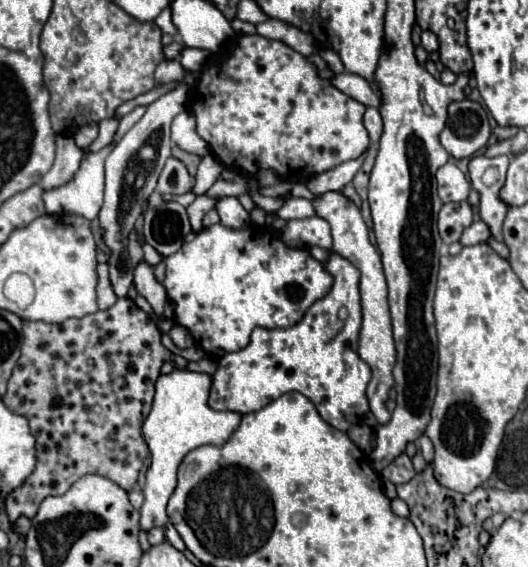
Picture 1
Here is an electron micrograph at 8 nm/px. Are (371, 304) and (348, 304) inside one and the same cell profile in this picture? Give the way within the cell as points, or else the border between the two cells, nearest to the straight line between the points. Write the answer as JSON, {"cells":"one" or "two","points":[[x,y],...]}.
{"cells":"two","points":[[331,252],[341,255],[341,257],[350,261],[359,269],[362,323],[359,331],[358,354],[371,368],[372,377],[371,382],[368,384]]}

